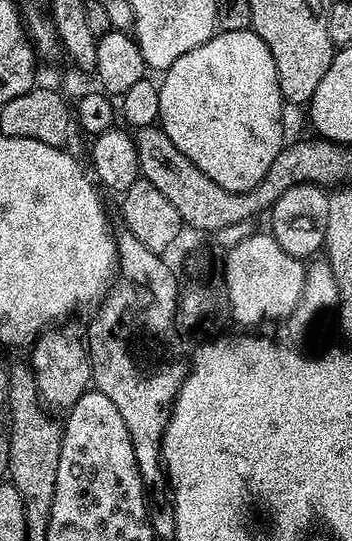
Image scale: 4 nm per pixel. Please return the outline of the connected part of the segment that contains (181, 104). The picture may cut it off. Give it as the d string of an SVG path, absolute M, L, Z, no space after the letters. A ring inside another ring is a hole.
M251 28L242 31L220 31L216 36L202 43L202 47L194 47L194 51L186 51L182 59L174 59L169 69L163 70L164 81L160 87L160 120L161 129L218 187L226 187L231 193L245 193L253 189L270 171L270 163L278 159L280 150L286 144L284 138L284 109L286 102L278 87L278 71L274 67L274 55L270 55L270 47L262 43L262 39Z

